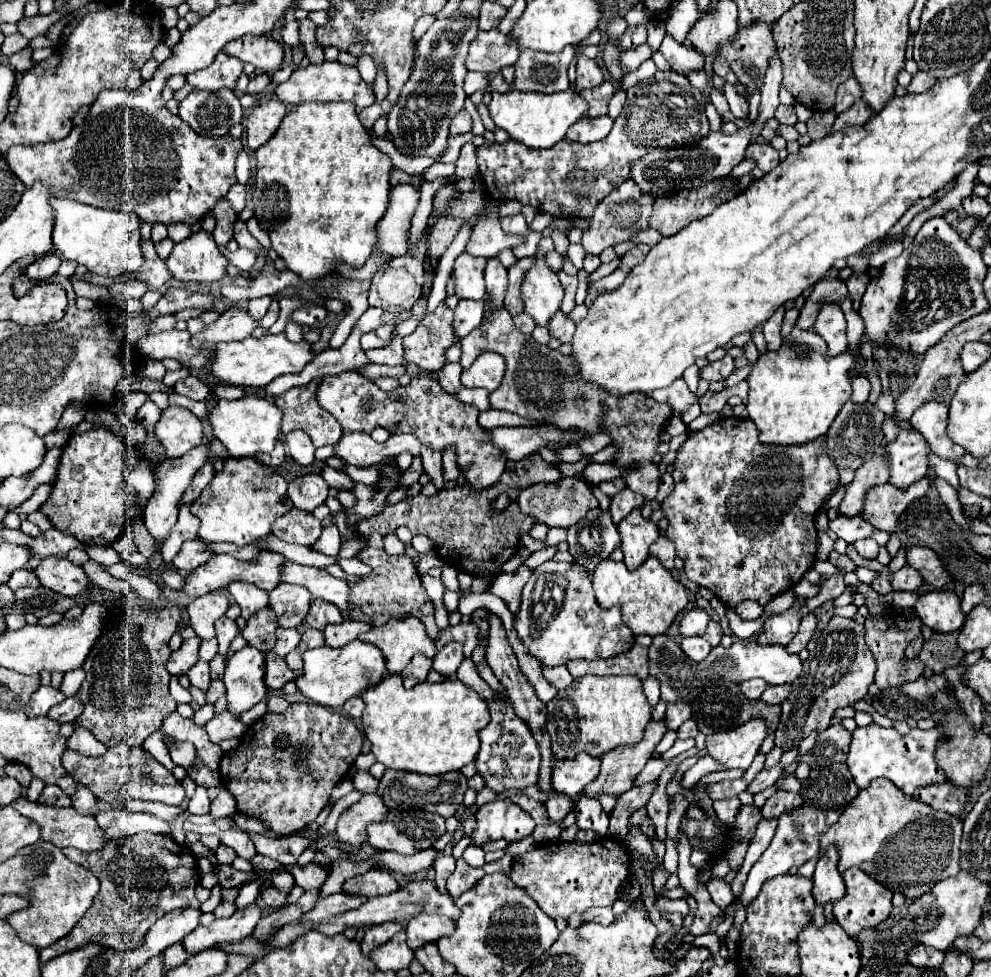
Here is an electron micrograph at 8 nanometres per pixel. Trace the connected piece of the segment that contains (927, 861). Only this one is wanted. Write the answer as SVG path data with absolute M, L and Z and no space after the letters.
M871 781L869 789L845 807L837 823L829 827L819 839L819 853L823 855L831 845L839 851L839 873L849 867L859 867L875 881L891 891L901 891L909 901L933 889L937 881L953 877L961 871L959 861L961 821L953 815L929 809L925 803L905 797L891 781Z

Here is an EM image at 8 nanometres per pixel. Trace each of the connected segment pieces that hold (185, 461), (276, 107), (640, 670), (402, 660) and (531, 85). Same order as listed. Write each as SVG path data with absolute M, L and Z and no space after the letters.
M199 445L197 449L189 451L185 457L179 457L179 461L163 461L163 463L159 463L153 469L157 485L155 485L155 493L153 493L151 501L147 503L147 507L143 511L143 519L145 519L147 531L153 535L153 539L157 541L157 545L161 545L169 537L171 529L175 527L177 513L179 513L179 499L185 493L185 489L189 487L189 481L193 479L193 475L197 473L197 469L201 469L201 465L205 465L207 461L209 461L207 447Z
M277 99L257 105L247 117L247 147L255 151L263 143L267 143L279 129L285 115L287 115L287 107Z
M633 645L633 649L621 653L621 657L611 657L609 661L571 661L567 665L575 679L589 675L633 675L639 681L647 679L647 647Z
M415 617L389 621L383 627L371 627L357 639L381 649L389 673L401 673L415 653L425 653L427 657L435 657L437 653L435 643L429 641L425 627Z
M565 47L561 53L525 53L519 55L515 67L515 89L557 93L571 87L567 79L567 67L575 57L575 47Z

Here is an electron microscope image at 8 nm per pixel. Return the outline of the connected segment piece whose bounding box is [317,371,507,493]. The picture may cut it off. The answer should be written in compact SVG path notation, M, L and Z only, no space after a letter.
M349 371L325 377L321 389L317 389L317 401L341 423L343 433L371 433L375 427L383 427L389 433L411 433L423 445L439 453L453 447L457 455L457 469L475 493L495 485L505 471L507 457L491 443L489 433L477 423L479 409L457 401L431 379L411 379L407 387L397 387L387 393L367 377Z

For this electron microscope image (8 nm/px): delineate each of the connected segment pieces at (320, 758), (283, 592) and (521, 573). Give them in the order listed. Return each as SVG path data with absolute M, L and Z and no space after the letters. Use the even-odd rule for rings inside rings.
M293 703L281 715L267 713L259 721L247 727L245 735L239 741L239 747L227 751L221 759L219 773L223 777L223 785L237 801L237 811L247 817L263 817L265 823L279 835L291 835L311 821L317 819L319 811L325 807L333 787L347 775L353 767L357 755L361 753L363 733L359 731L357 723L347 715L333 713L321 705L313 703ZM287 735L287 743L277 747L275 741Z
M279 585L269 593L269 607L277 613L279 627L297 627L309 613L311 593L301 585Z
M521 565L515 573L501 573L501 577L493 581L489 591L493 595L501 597L507 603L507 607L511 609L511 613L516 615L519 603L521 603L521 589L527 583L529 575L531 575L531 569L525 565Z

